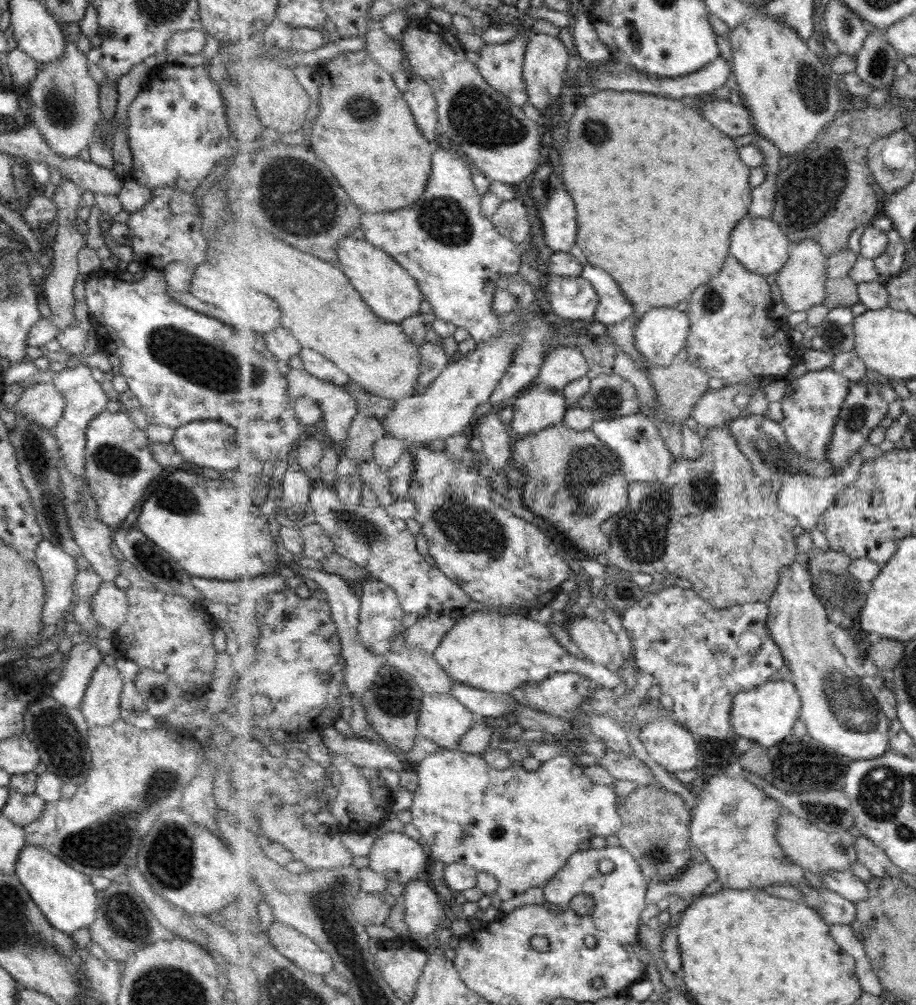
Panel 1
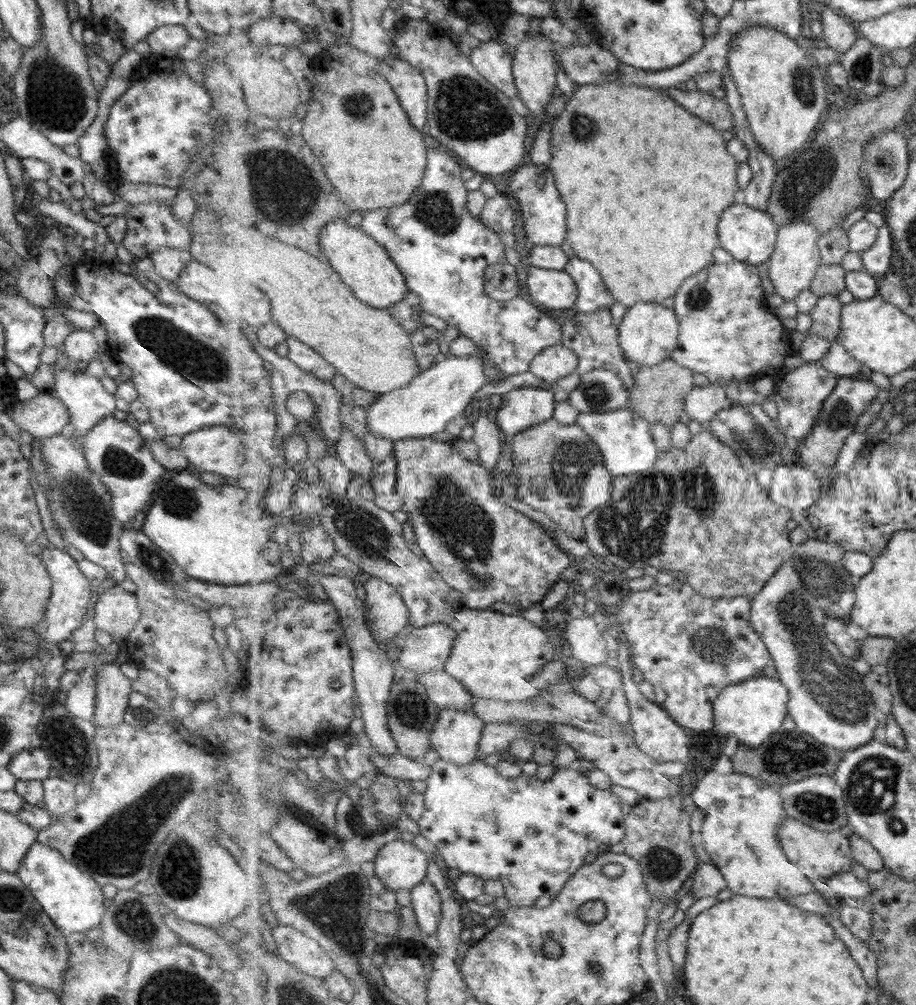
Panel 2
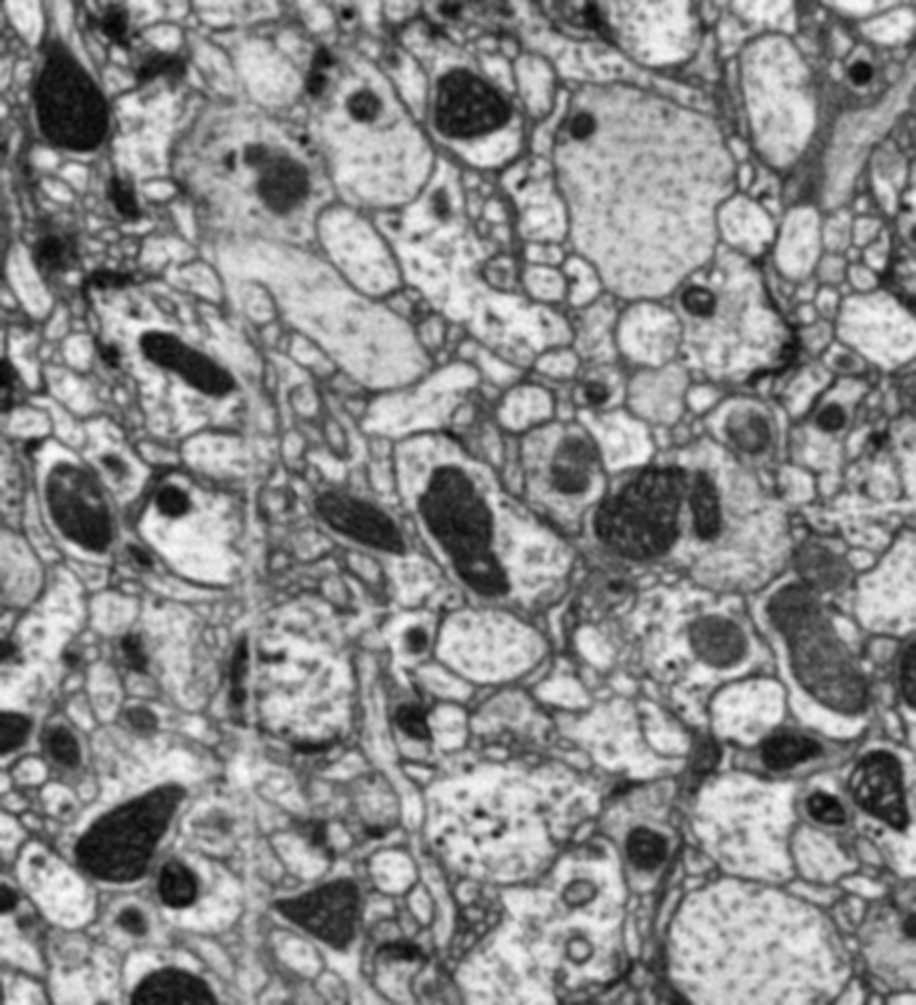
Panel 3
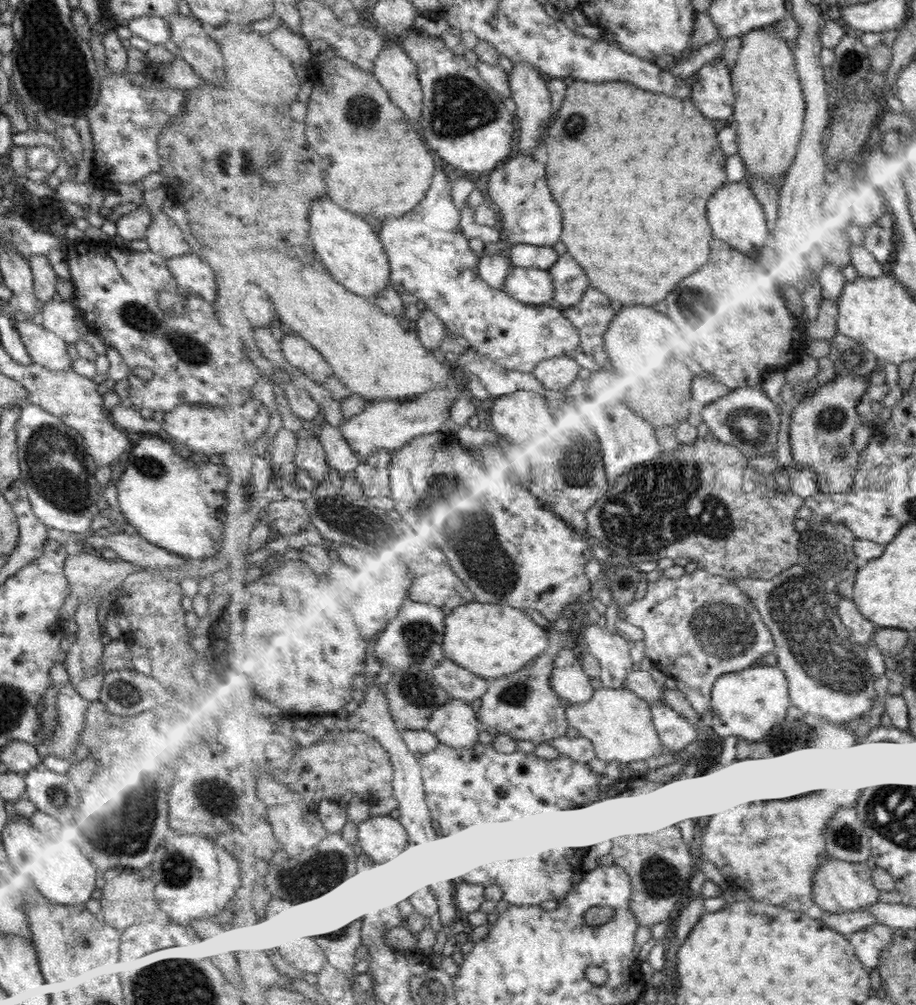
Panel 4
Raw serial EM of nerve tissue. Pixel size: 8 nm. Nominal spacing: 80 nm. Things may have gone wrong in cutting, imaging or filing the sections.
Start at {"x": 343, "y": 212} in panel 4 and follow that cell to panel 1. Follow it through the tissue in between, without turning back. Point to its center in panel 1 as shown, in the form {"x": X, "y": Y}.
{"x": 395, "y": 295}

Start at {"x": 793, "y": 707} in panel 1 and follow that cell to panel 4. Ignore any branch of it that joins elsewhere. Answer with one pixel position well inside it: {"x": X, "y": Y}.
{"x": 748, "y": 704}

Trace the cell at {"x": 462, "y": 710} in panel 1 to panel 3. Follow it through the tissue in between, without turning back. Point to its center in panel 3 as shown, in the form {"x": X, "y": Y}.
{"x": 447, "y": 727}

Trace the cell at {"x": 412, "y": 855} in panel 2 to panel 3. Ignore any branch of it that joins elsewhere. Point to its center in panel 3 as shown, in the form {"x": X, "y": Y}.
{"x": 394, "y": 872}

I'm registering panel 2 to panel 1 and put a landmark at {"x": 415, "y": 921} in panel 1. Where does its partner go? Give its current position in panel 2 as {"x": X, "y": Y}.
{"x": 424, "y": 928}

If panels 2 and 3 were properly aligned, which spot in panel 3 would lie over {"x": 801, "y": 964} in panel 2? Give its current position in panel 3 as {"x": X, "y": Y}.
{"x": 786, "y": 946}

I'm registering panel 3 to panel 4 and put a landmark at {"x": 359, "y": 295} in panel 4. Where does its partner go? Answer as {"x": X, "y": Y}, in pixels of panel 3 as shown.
{"x": 361, "y": 289}

